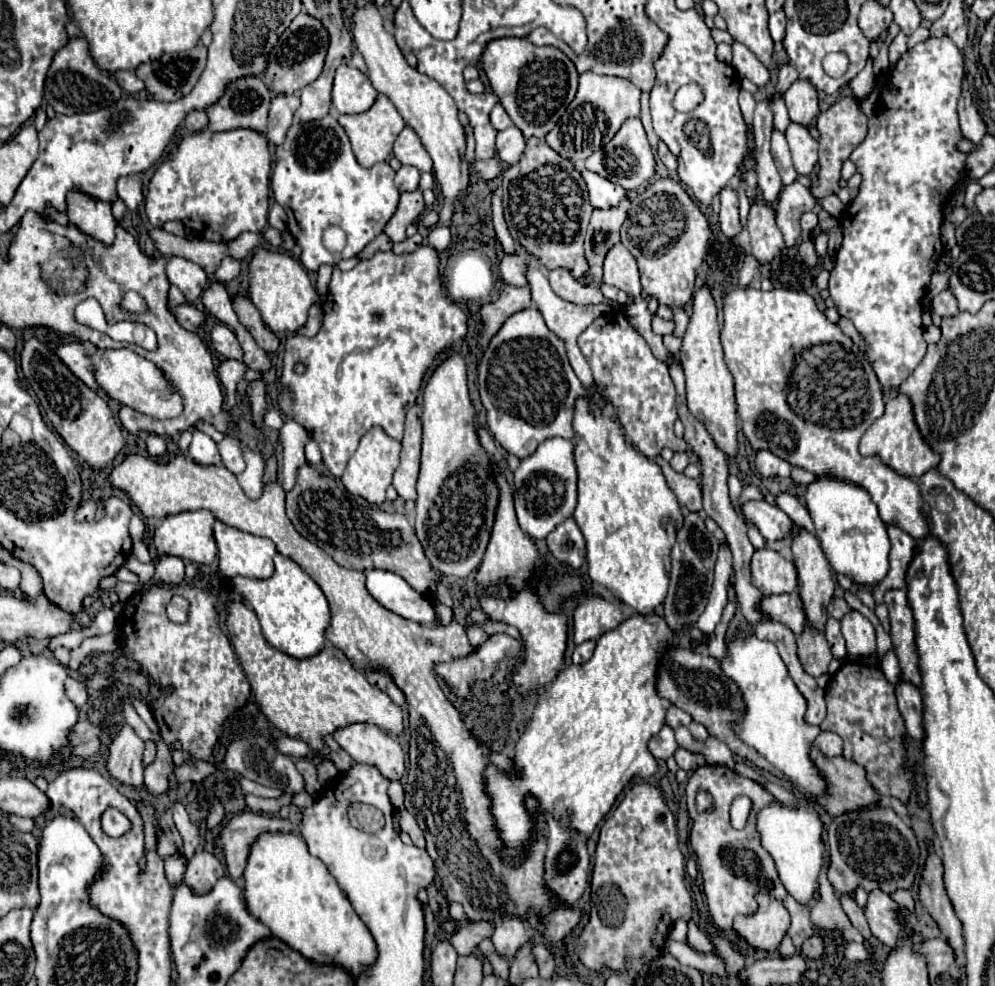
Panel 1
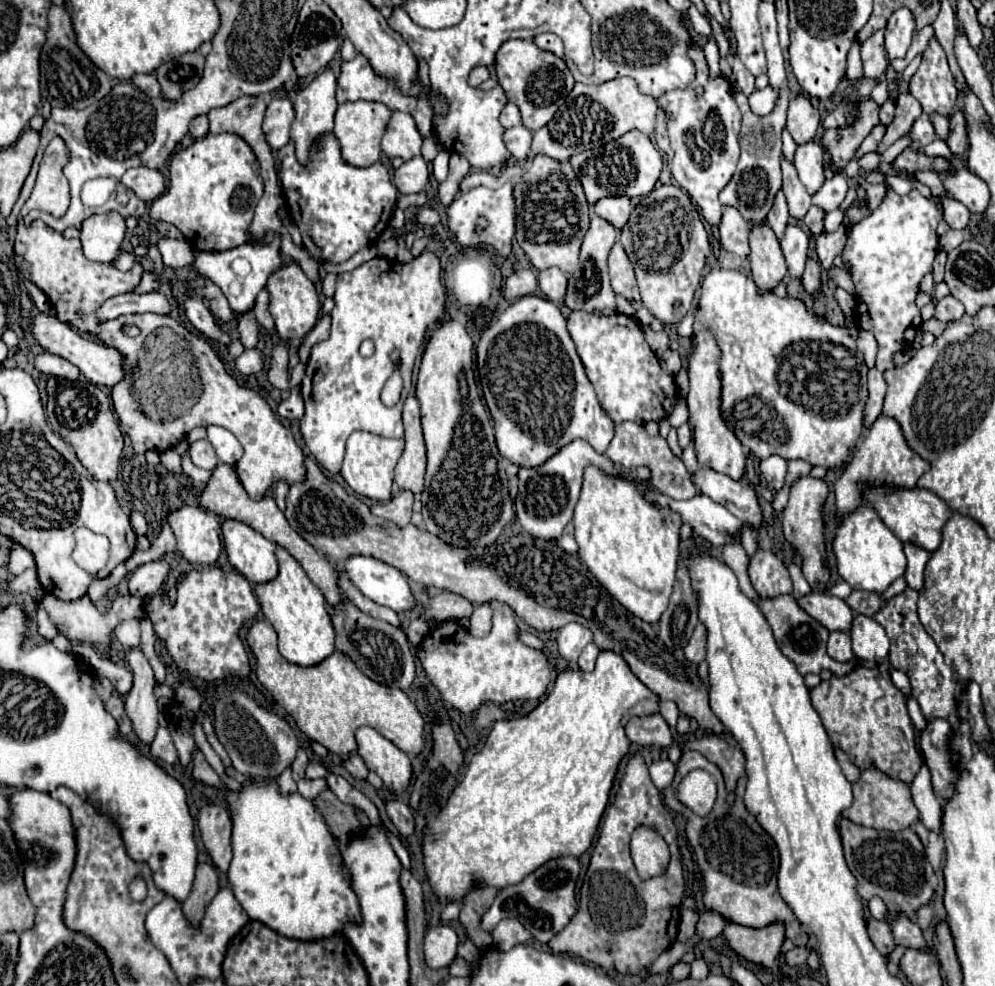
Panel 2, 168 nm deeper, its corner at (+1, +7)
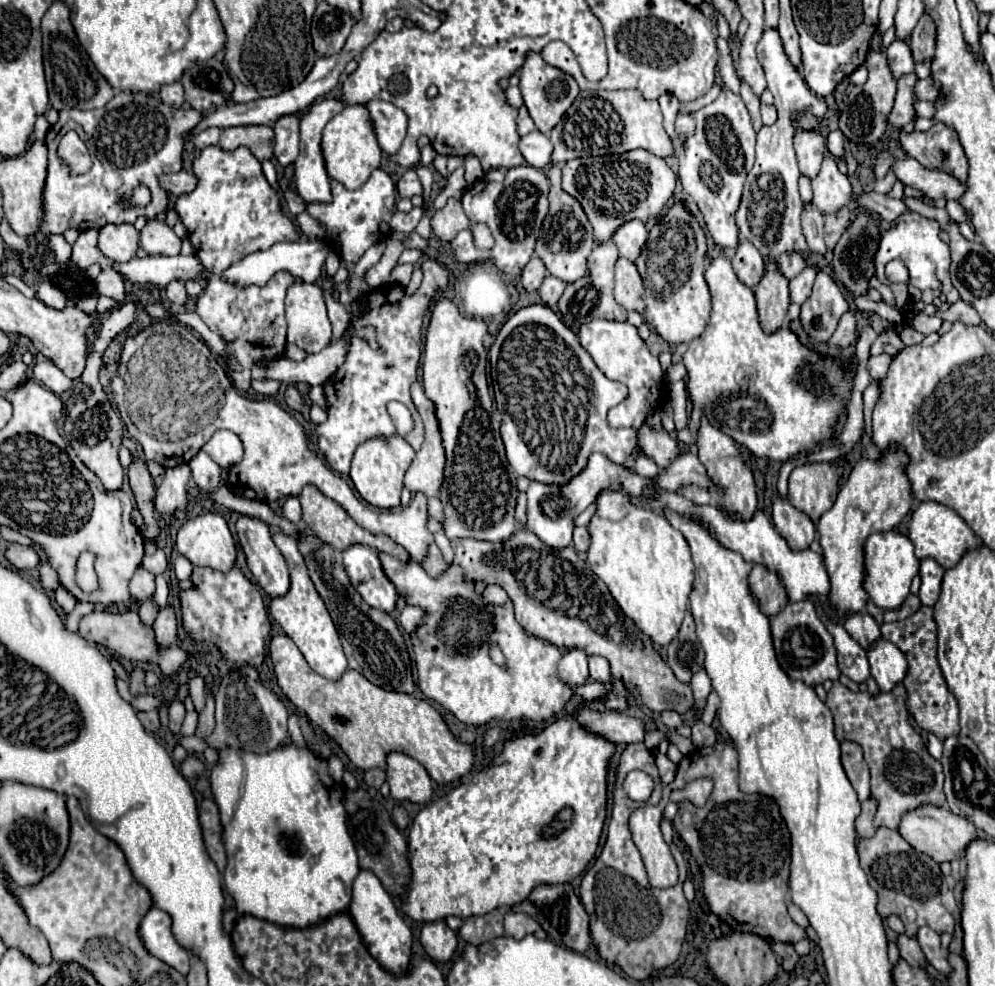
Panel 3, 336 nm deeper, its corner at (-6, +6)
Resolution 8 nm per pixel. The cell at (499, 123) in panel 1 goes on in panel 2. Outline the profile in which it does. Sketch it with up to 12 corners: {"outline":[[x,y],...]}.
{"outline":[[509,103],[501,113],[501,125],[515,127],[521,123],[517,105]]}

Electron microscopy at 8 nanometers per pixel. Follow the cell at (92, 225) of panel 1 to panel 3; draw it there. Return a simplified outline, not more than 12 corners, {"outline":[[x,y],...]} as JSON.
{"outline":[[104,224],[98,250],[112,262],[126,262],[138,250],[132,224]]}

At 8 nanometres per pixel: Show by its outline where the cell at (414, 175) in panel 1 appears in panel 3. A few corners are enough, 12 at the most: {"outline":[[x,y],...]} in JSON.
{"outline":[[408,168],[398,180],[400,198],[420,196],[422,182],[414,168]]}

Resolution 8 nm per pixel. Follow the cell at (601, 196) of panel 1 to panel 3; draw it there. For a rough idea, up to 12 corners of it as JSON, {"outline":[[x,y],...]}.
{"outline":[[628,220],[612,240],[620,256],[634,262],[646,242],[642,220]]}

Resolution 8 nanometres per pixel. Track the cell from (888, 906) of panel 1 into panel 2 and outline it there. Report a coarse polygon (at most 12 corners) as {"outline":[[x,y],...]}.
{"outline":[[905,915],[891,921],[897,945],[927,951],[923,931]]}

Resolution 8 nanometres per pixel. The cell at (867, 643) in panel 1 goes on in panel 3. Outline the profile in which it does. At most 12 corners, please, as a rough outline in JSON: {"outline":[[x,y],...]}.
{"outline":[[890,640],[870,644],[870,674],[882,692],[906,674],[906,658]]}

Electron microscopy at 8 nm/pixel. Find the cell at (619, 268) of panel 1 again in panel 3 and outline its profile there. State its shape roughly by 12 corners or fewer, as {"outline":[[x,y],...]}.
{"outline":[[616,262],[616,302],[644,312],[644,284],[634,262]]}

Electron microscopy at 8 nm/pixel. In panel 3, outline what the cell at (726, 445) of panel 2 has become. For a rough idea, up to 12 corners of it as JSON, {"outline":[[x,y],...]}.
{"outline":[[706,416],[698,458],[722,488],[720,506],[750,518],[758,506],[752,470],[736,440]]}

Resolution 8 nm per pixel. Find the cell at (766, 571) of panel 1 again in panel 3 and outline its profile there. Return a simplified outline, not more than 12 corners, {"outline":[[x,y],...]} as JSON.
{"outline":[[756,564],[750,588],[766,616],[786,604],[786,588],[778,572]]}

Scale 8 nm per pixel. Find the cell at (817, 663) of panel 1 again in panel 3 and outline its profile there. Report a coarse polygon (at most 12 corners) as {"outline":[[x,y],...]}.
{"outline":[[812,600],[770,616],[776,658],[810,686],[838,680]]}

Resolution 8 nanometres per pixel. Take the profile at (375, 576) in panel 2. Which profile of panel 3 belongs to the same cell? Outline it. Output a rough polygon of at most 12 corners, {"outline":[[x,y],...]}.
{"outline":[[350,546],[344,568],[372,608],[392,614],[398,590],[370,546]]}

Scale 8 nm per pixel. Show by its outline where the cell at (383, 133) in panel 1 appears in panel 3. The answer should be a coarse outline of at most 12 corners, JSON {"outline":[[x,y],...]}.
{"outline":[[366,106],[324,128],[328,176],[360,188],[382,162]]}

